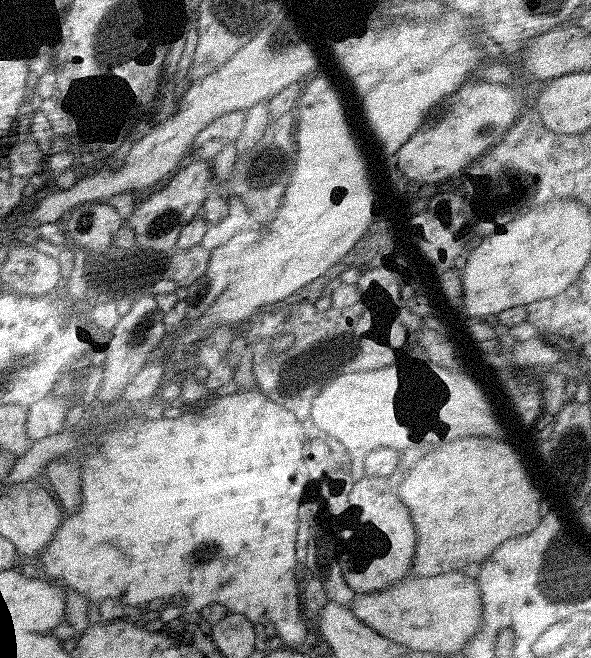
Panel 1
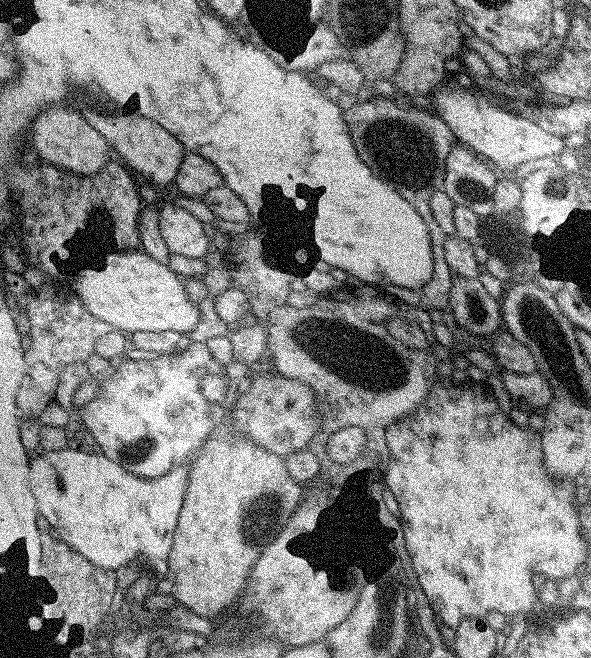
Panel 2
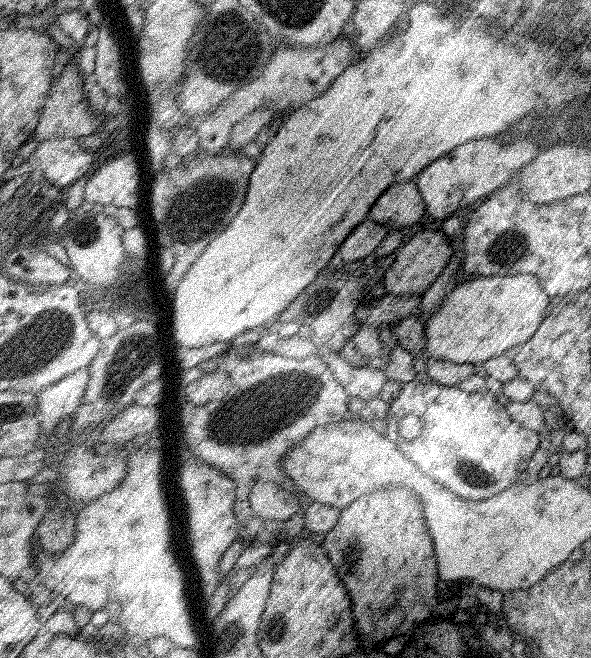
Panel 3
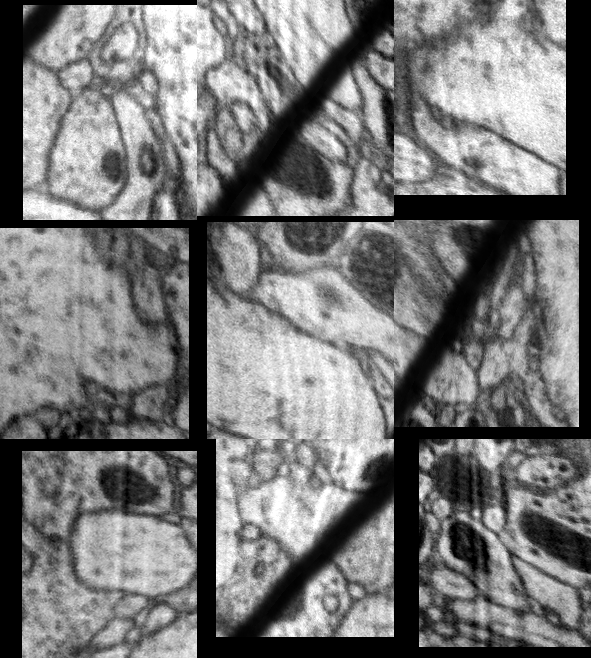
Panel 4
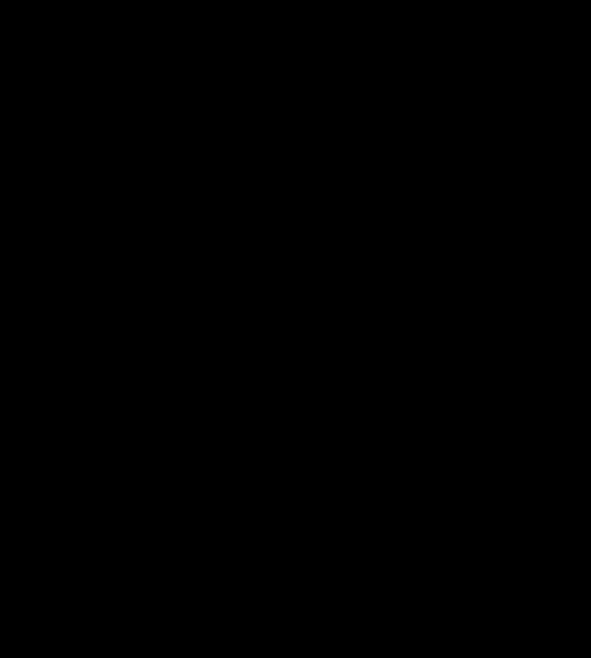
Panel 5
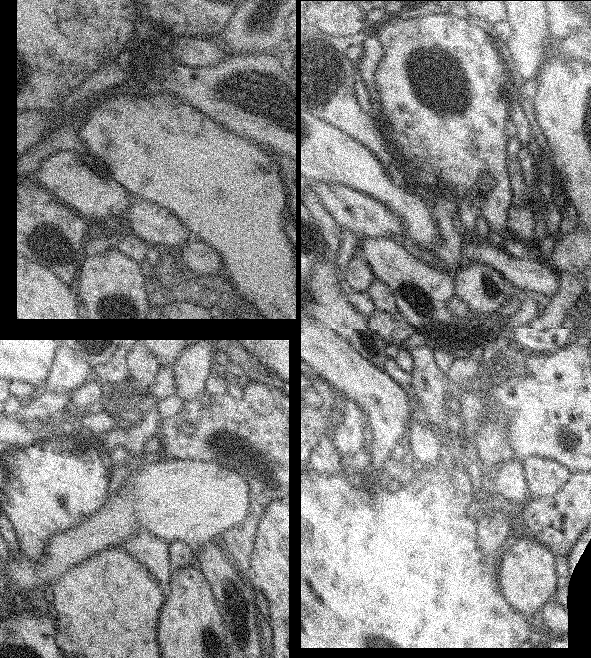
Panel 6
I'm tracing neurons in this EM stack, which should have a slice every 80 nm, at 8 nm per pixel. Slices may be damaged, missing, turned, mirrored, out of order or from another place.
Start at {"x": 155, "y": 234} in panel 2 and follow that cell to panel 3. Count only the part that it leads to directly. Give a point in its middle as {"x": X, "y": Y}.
{"x": 432, "y": 300}

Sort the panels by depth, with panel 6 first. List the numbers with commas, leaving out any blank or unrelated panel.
6, 1, 4, 3, 2

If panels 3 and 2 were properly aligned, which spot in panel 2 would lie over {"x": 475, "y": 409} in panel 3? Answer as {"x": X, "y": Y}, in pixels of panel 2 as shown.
{"x": 143, "y": 378}

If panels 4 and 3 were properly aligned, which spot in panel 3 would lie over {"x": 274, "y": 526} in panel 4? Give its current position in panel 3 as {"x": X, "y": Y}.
{"x": 556, "y": 541}

